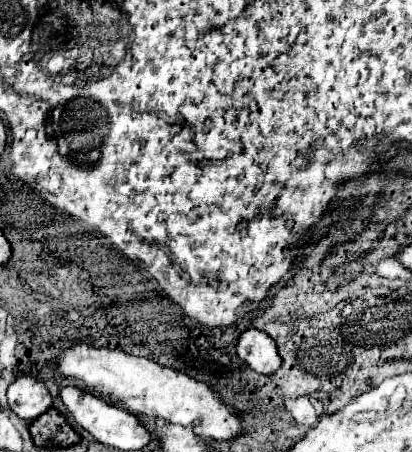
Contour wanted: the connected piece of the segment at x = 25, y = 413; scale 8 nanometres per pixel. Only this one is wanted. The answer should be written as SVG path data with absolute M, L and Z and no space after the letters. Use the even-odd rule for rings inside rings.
M19 377L7 389L9 409L25 421L33 421L51 407L51 395L47 387L35 377Z

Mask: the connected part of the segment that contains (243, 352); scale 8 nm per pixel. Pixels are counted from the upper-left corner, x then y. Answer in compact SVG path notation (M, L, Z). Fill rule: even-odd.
M247 329L239 335L239 341L235 345L237 355L257 373L269 375L281 365L281 357L277 353L275 341L259 331L259 329Z

